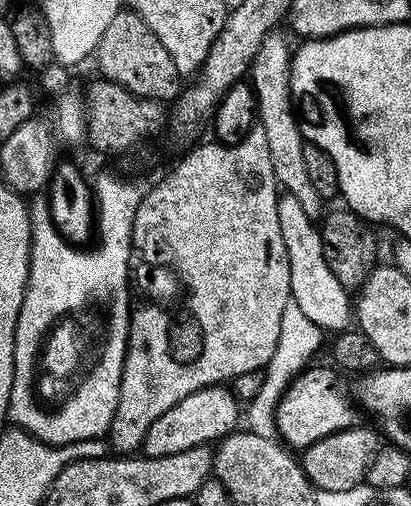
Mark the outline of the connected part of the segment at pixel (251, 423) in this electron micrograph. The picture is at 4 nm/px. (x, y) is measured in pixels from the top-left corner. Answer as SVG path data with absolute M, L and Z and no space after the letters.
M290 299L287 305L284 305L283 316L280 319L280 334L276 345L276 352L266 363L262 373L264 377L256 395L253 397L248 413L244 415L248 423L247 430L256 433L260 437L271 437L275 430L274 426L274 411L278 407L279 397L287 389L287 385L294 380L295 376L309 366L309 363L316 351L319 349L324 332L321 327L318 327L314 321L310 321L303 312L300 305L296 304L294 299Z

